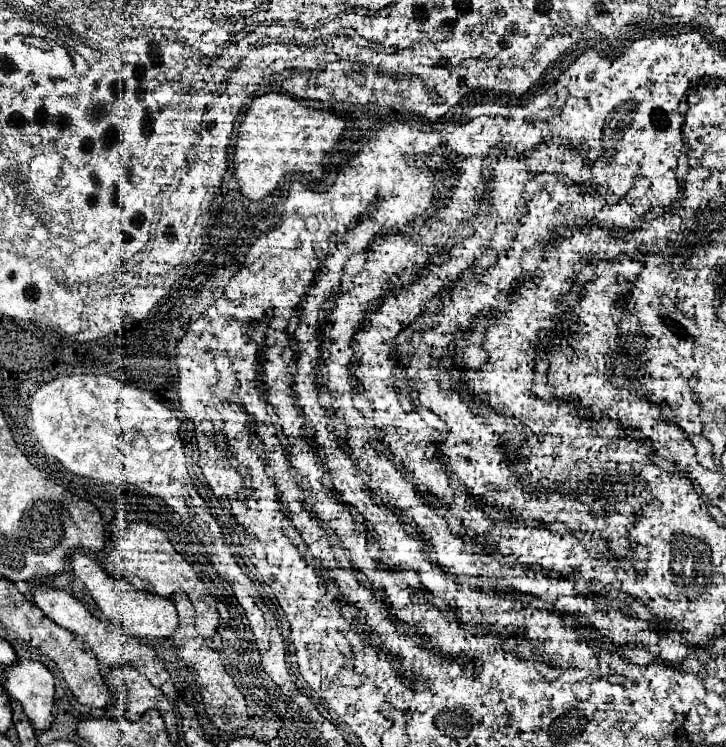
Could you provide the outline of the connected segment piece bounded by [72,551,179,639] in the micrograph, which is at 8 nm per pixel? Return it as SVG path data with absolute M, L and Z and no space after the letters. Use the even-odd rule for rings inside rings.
M76 551L72 555L72 569L76 573L76 577L80 577L86 585L86 589L90 591L90 595L94 597L98 609L102 611L102 615L116 623L118 627L130 631L130 635L138 637L138 639L148 639L148 637L170 637L179 626L179 619L174 601L148 593L148 591L140 591L136 587L132 587L128 581L124 579L112 579L106 575L106 571L88 555L82 555L80 551ZM80 559L80 563L78 563ZM84 565L90 565L88 569Z

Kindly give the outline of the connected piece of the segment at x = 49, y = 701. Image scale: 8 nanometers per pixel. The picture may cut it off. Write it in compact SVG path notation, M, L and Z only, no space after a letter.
M20 659L10 665L6 669L2 687L22 705L34 729L40 731L50 727L54 719L54 677L40 661Z

